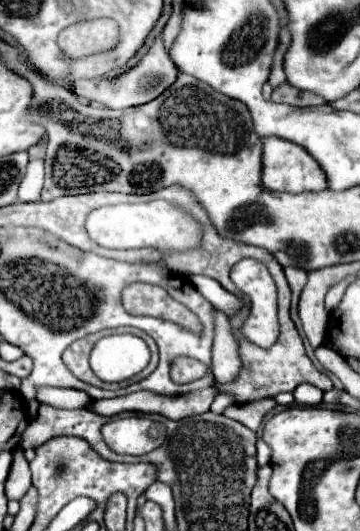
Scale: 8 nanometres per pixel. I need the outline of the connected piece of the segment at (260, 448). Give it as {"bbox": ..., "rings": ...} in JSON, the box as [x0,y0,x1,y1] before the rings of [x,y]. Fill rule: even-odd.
{"bbox":[256,438,271,466],"rings":[[[261,438],[257,440],[256,449],[256,459],[258,466],[269,464],[271,462],[271,449]]]}

